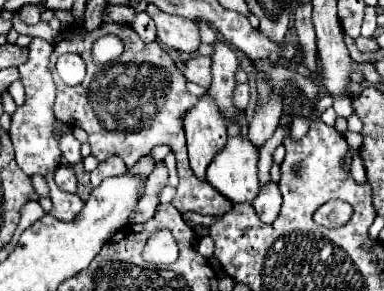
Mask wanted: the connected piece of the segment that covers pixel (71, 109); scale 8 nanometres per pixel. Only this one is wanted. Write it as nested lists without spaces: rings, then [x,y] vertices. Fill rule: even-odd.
[[[103,22],[95,30],[87,30],[85,24],[75,24],[65,34],[65,38],[55,44],[49,58],[49,70],[57,84],[55,116],[67,126],[79,126],[89,134],[91,154],[95,158],[105,160],[109,154],[119,154],[127,168],[133,168],[141,156],[149,154],[153,146],[169,144],[177,156],[179,170],[177,194],[171,204],[181,214],[197,212],[209,216],[225,214],[233,208],[233,202],[229,202],[229,198],[225,200],[225,196],[221,196],[207,180],[193,176],[185,150],[185,134],[181,134],[181,114],[193,106],[193,102],[197,102],[197,96],[187,92],[185,76],[159,42],[143,42],[129,24]],[[107,32],[113,32],[125,40],[125,54],[113,64],[99,66],[91,60],[91,44]],[[63,52],[77,52],[87,64],[87,78],[79,86],[67,86],[59,82],[55,62]]]

